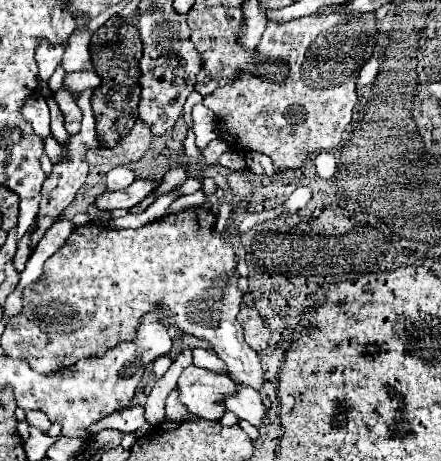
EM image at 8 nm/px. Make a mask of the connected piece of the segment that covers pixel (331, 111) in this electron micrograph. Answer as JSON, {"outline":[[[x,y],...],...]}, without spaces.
{"outline":[[[345,8],[331,14],[313,14],[299,20],[289,22],[273,22],[267,20],[265,34],[257,46],[259,54],[265,58],[281,58],[289,64],[291,74],[283,84],[273,84],[267,80],[259,80],[255,76],[241,76],[233,80],[229,86],[217,88],[213,94],[203,98],[203,104],[212,110],[219,120],[220,138],[233,148],[251,150],[267,154],[279,172],[301,168],[309,154],[317,150],[331,150],[339,144],[345,128],[351,124],[353,108],[357,104],[357,78],[359,70],[367,62],[367,50],[373,48],[373,38],[377,34],[377,18],[375,12],[347,12]]]}

